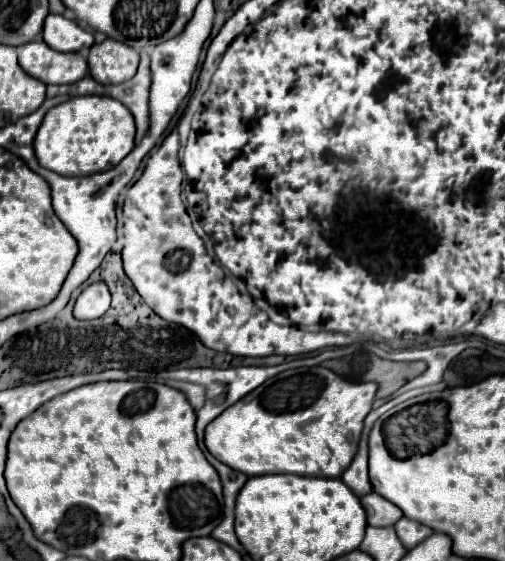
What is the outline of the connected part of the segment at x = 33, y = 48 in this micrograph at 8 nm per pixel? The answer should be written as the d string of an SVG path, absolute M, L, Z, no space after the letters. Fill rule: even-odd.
M32 40L16 48L18 64L44 84L74 84L88 72L86 58L78 54L62 54L46 46L44 40Z

